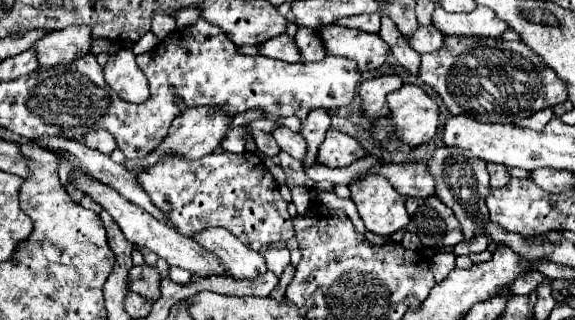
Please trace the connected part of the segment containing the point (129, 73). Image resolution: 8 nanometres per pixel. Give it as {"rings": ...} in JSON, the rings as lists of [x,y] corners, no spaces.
{"rings":[[[119,50],[109,56],[105,66],[105,82],[130,103],[141,103],[150,96],[148,81],[135,64],[135,54],[131,50]]]}

